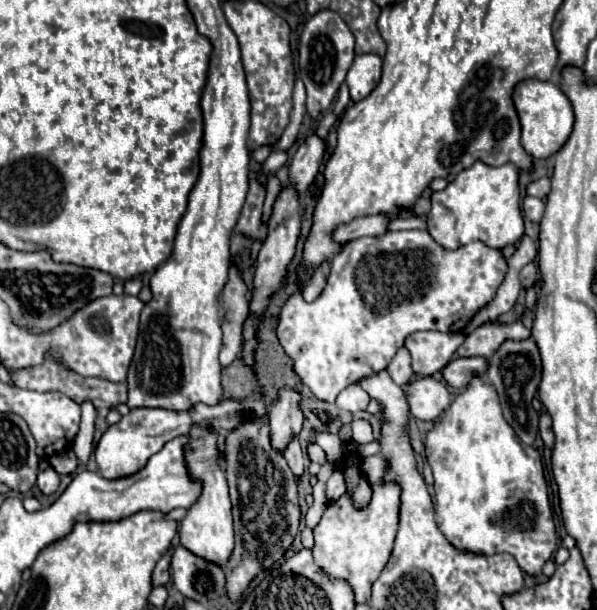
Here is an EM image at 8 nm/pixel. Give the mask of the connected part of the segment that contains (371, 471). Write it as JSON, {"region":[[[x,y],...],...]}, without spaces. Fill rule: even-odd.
{"region":[[[368,456],[368,458],[362,460],[362,472],[364,472],[364,476],[366,476],[372,484],[382,478],[384,466],[386,466],[386,462],[384,462],[382,456]]]}

